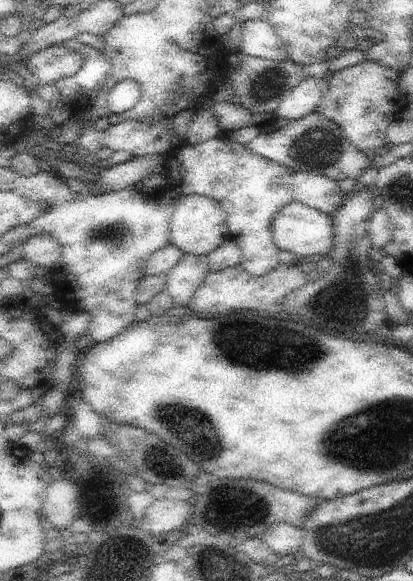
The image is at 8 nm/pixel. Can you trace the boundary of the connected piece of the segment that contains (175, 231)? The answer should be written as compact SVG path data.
M198 194L181 195L175 200L175 212L169 225L171 243L180 251L198 256L209 256L224 240L228 239L229 228L226 224L226 214L216 200Z

